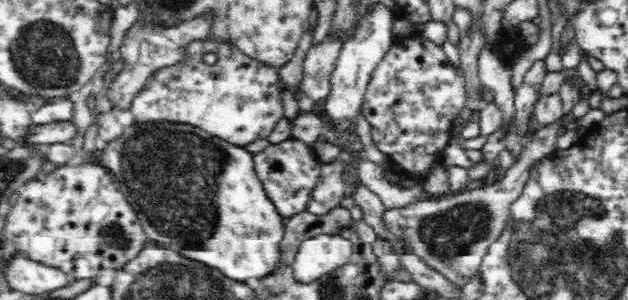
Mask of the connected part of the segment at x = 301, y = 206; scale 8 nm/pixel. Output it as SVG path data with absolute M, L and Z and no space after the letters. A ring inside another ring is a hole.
M290 138L279 145L270 145L254 155L254 162L257 177L282 217L290 218L306 212L310 197L321 177L320 164L315 160L313 148Z

